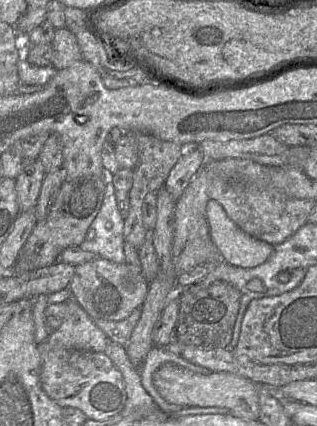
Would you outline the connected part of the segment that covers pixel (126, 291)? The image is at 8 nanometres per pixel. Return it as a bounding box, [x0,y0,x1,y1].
[69,258,149,321]

